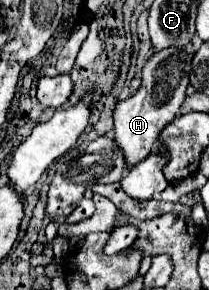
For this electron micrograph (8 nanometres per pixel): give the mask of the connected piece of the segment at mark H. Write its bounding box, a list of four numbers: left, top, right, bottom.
[114,49,190,169]

